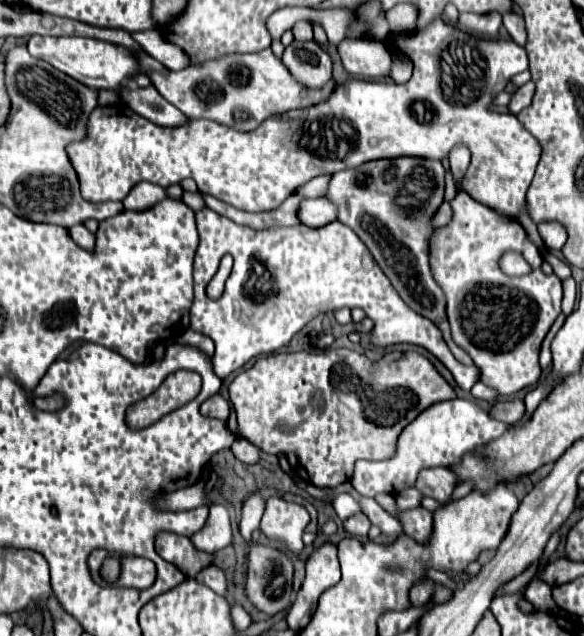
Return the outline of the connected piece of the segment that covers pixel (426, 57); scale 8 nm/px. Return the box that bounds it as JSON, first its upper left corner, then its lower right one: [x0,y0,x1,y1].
[67,18,541,218]

